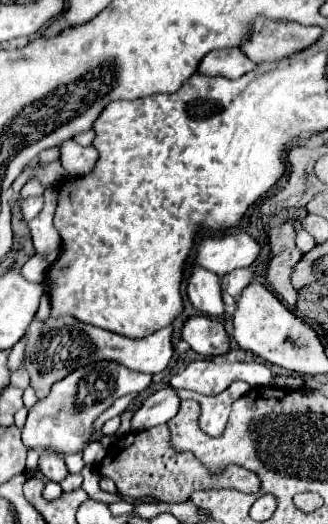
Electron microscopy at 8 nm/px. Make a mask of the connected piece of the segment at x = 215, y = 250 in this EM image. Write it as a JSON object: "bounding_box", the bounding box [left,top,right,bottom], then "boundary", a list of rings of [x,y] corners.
{"bounding_box":[197,233,259,277],"boundary":[[[229,233],[221,239],[207,237],[201,241],[197,263],[223,277],[239,267],[249,267],[259,257],[259,243],[247,233]]]}

